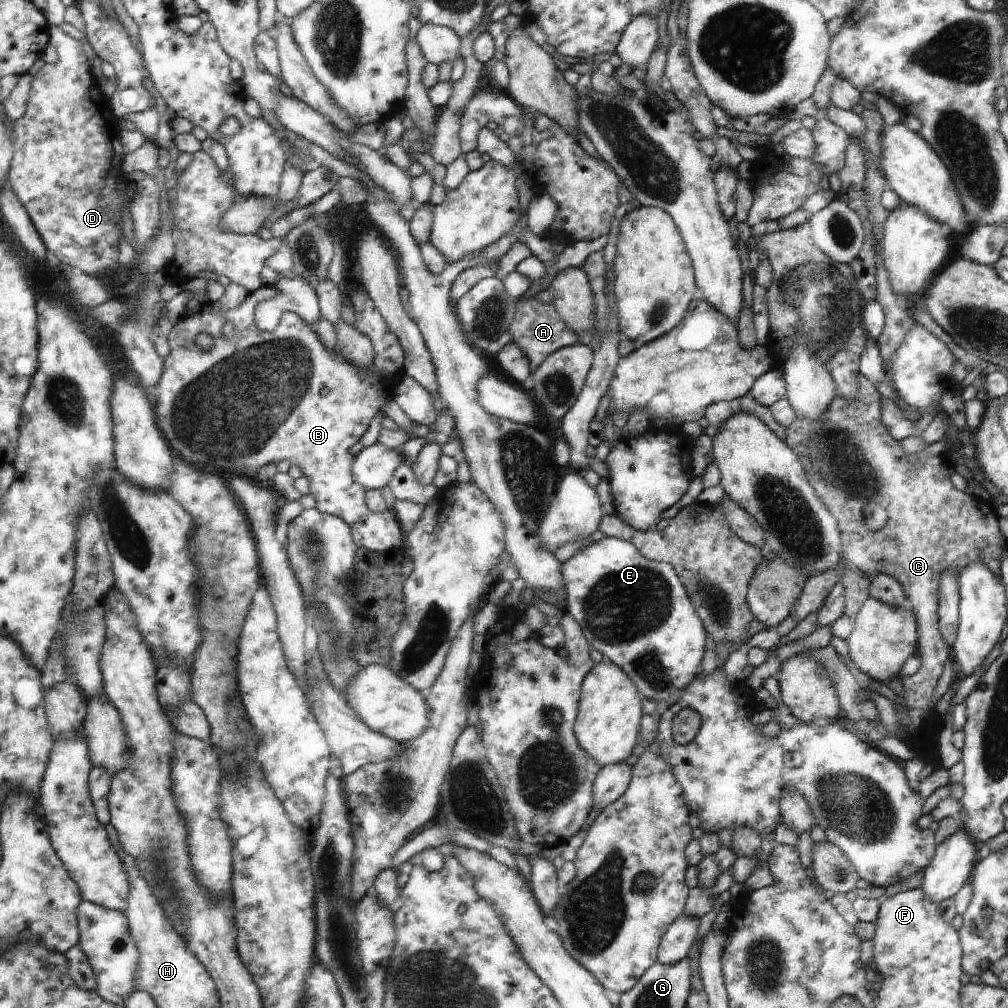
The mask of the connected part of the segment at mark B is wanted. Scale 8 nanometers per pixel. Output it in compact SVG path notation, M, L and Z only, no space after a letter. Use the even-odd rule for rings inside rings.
M347 282L344 285L346 286L346 296L349 297L350 302L349 304L352 305L352 308L354 308L355 312L355 322L353 323L353 327L360 332L360 334L366 335L372 343L373 349L375 350L375 357L374 360L372 361L372 366L371 369L369 370L369 374L367 373L367 370L364 367L359 367L358 365L355 365L352 361L349 361L342 353L338 353L338 350L332 351L328 350L328 348L324 348L324 344L318 340L318 336L314 334L314 330L310 328L310 323L307 323L303 318L300 318L297 314L294 313L286 313L284 316L281 316L281 321L277 324L277 327L272 331L261 331L258 327L258 323L255 321L255 310L256 310L256 305L258 303L262 303L264 301L270 300L273 296L276 296L277 293L277 288L274 285L262 285L258 290L255 290L254 292L249 293L249 295L246 297L246 300L240 304L240 306L236 306L236 308L230 309L230 310L220 310L220 309L214 309L212 308L212 302L208 302L204 305L201 306L201 309L199 310L198 313L192 313L191 315L186 315L184 318L177 320L174 323L174 326L171 330L171 332L168 335L168 342L170 346L170 353L166 356L167 358L167 364L165 367L167 368L167 372L163 374L159 384L156 386L154 389L158 389L160 392L160 396L158 396L158 403L156 403L156 410L157 410L157 417L156 417L156 422L160 426L161 430L163 431L163 434L167 436L168 440L171 442L171 445L173 446L173 450L175 450L176 454L178 454L178 457L182 457L184 460L188 458L188 462L196 462L196 466L204 466L206 470L212 470L212 472L228 472L228 474L242 474L242 476L248 476L250 478L256 478L262 477L262 473L265 470L265 466L268 466L268 463L270 462L275 462L276 464L280 462L281 460L289 460L293 465L299 466L302 469L302 472L304 475L308 476L308 478L311 480L311 493L313 497L316 497L317 503L315 504L316 508L319 511L323 511L324 513L328 513L331 515L336 515L337 517L340 517L343 519L345 523L348 523L348 526L352 527L352 534L355 536L355 542L356 544L360 546L364 546L364 548L368 548L368 550L373 550L374 552L377 553L386 553L390 552L391 549L398 549L402 546L404 546L405 542L405 536L403 534L403 529L402 526L400 526L400 522L398 521L398 517L394 512L392 511L391 508L387 508L386 510L383 510L382 512L375 513L374 511L370 510L367 506L367 490L369 489L368 487L364 487L360 484L360 482L356 482L356 478L353 477L353 462L356 460L356 446L360 446L360 442L364 442L364 438L368 438L368 430L372 430L372 422L376 422L376 418L380 418L380 414L384 415L384 397L389 396L390 394L394 394L396 386L400 384L400 380L406 376L406 370L404 366L405 362L405 352L403 350L403 345L399 341L399 337L396 333L392 332L390 329L390 326L388 326L388 322L386 319L379 313L378 307L375 305L373 302L372 298L370 295L366 292L360 292L360 290L364 290L364 288L360 287L360 289L356 285L352 285L351 287L349 286L349 283L354 283L354 282ZM226 321L230 321L233 323L234 328L235 328L235 336L228 338L227 336L224 336L222 334L222 327L223 324ZM199 334L207 334L208 336L211 336L213 339L213 345L206 350L202 350L200 347L196 346L194 344L196 337Z

